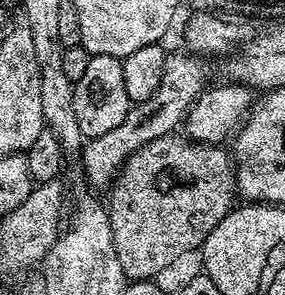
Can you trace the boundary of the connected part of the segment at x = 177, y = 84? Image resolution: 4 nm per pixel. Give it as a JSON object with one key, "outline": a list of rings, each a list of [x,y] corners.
{"outline":[[[174,51],[168,53],[162,83],[158,83],[158,91],[154,91],[150,99],[135,102],[129,108],[122,124],[114,127],[114,131],[106,131],[106,135],[98,135],[95,139],[85,140],[82,146],[84,173],[94,188],[103,190],[111,186],[129,153],[138,151],[148,141],[164,137],[181,128],[192,102],[200,96],[204,85],[201,58],[184,53],[174,53]]]}

